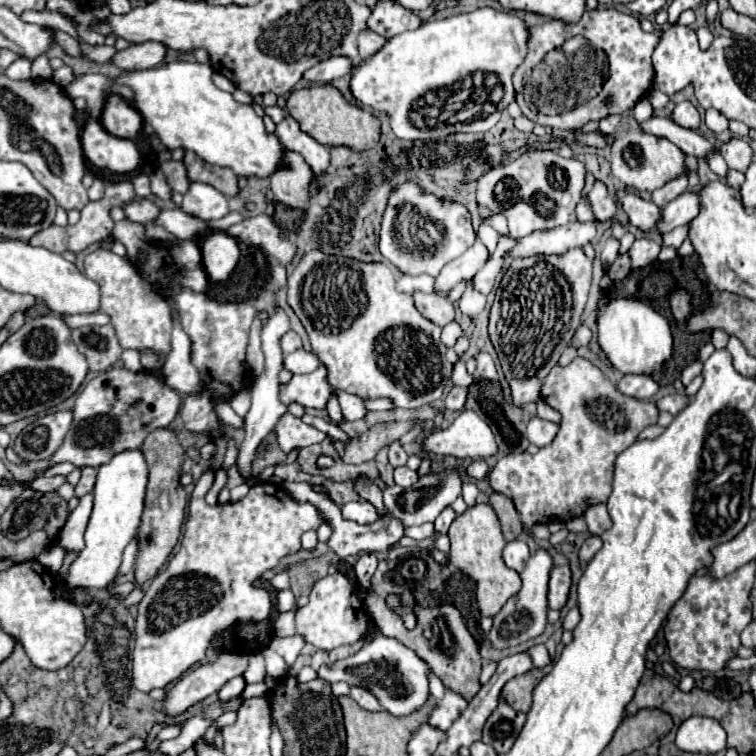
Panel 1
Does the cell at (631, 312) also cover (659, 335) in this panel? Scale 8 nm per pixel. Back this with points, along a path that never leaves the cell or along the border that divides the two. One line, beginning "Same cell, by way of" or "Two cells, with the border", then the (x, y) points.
Same cell, by way of (643, 324)

